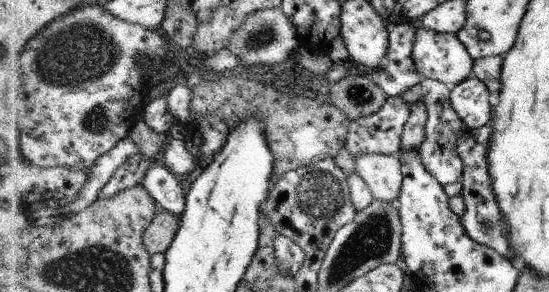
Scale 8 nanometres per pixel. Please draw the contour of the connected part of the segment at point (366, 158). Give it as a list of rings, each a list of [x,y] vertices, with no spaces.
[[[365,152],[355,157],[355,172],[381,202],[396,202],[403,186],[403,164],[396,155]]]

